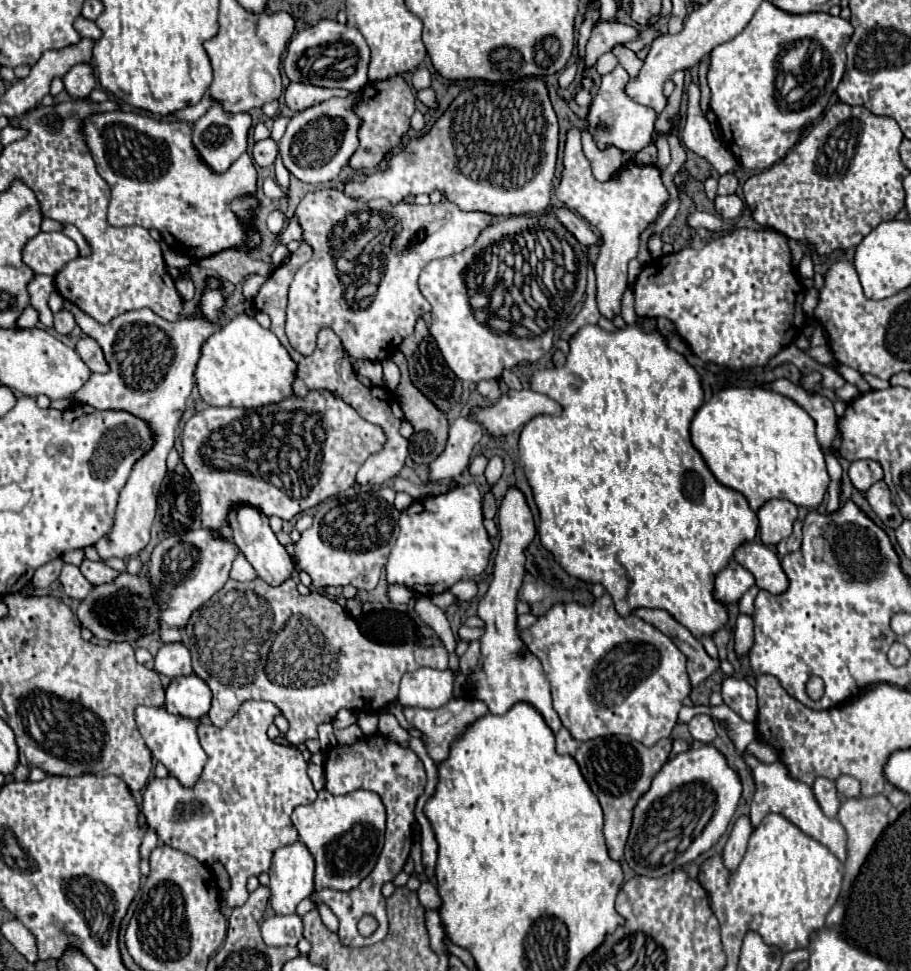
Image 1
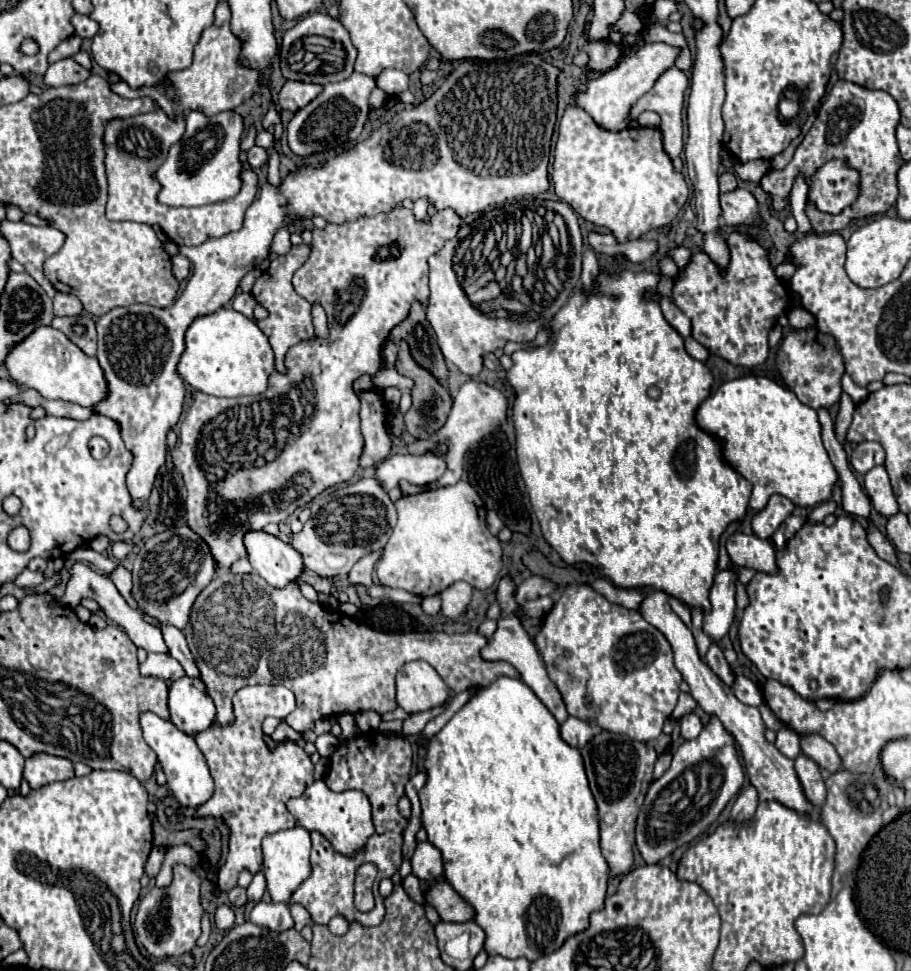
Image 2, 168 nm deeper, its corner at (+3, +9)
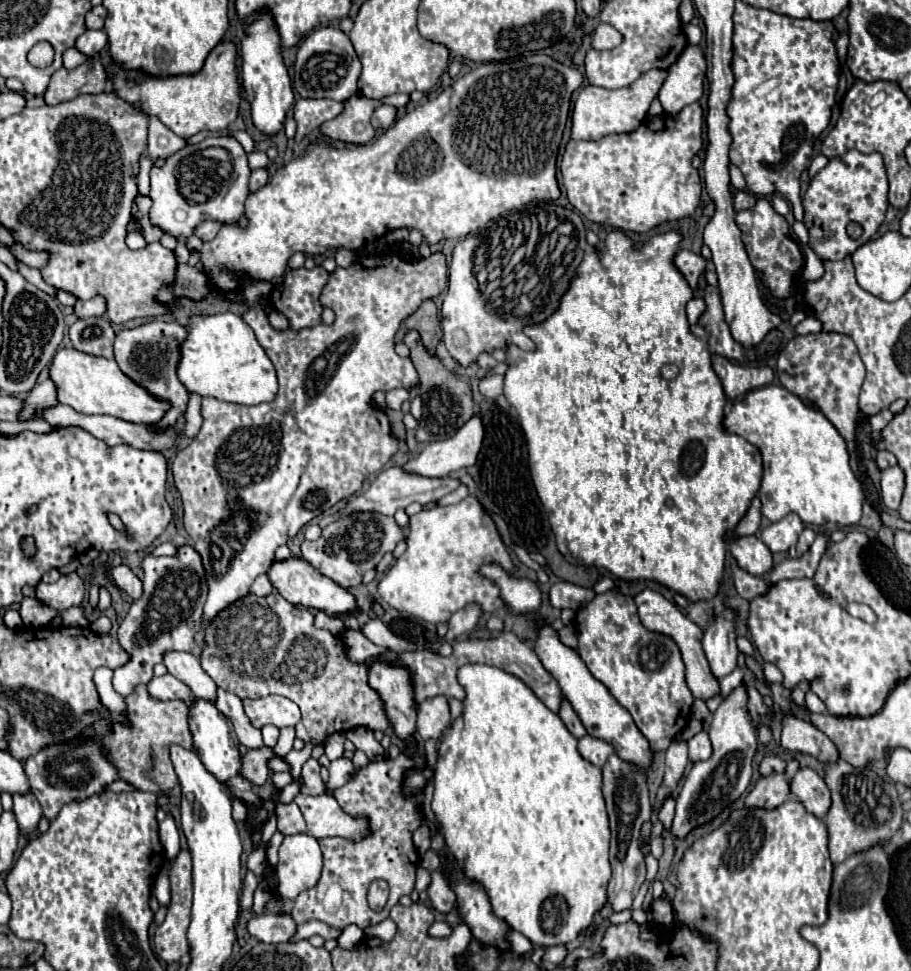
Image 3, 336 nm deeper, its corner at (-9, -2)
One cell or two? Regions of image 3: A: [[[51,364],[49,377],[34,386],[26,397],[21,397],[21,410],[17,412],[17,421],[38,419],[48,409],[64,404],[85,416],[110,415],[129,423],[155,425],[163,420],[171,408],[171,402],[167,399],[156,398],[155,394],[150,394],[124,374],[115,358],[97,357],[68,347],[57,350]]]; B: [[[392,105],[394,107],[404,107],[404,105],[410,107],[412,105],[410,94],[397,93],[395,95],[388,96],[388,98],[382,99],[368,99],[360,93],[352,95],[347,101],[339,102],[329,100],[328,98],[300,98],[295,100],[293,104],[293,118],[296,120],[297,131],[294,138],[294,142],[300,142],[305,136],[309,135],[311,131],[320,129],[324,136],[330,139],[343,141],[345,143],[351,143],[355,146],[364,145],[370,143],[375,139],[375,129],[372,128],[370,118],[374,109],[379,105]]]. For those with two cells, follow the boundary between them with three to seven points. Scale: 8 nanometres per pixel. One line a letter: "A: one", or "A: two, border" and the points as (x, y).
A: two, border (49, 376), (57, 387), (59, 403)
B: two, border (343, 102), (342, 111), (330, 120), (326, 120), (319, 128)

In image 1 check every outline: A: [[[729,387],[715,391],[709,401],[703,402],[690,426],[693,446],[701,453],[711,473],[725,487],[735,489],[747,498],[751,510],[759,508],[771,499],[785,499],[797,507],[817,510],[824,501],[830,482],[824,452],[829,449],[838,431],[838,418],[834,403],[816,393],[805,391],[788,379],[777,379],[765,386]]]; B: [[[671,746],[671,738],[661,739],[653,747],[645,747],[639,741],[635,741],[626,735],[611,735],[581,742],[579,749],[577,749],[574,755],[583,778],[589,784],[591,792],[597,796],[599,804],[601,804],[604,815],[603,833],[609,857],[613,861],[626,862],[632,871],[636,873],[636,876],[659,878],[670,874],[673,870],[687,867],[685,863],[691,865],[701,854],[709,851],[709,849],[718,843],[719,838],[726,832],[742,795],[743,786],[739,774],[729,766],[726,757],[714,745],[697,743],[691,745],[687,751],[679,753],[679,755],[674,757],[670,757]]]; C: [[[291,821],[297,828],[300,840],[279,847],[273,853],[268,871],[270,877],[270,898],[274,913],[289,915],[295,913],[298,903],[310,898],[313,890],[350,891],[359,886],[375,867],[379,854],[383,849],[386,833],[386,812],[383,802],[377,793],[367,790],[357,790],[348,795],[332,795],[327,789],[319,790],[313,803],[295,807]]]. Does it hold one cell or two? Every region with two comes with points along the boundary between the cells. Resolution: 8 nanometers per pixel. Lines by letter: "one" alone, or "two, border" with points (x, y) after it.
A: two, border (764, 386), (792, 398), (810, 416), (815, 423), (816, 440), (822, 448)
B: two, border (669, 756), (632, 810), (631, 826), (623, 848), (623, 860)
C: two, border (299, 840), (306, 846), (314, 861), (313, 883), (315, 889)

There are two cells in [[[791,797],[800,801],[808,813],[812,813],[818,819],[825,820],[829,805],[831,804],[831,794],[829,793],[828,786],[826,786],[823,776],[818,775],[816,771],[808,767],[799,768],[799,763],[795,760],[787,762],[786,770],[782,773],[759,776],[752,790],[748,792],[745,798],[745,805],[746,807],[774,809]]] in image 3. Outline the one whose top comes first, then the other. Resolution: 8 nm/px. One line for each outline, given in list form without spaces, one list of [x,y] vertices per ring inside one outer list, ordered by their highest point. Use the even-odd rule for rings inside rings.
[[[798,761],[787,762],[782,773],[759,776],[745,798],[746,807],[774,809],[791,798],[790,781],[799,768]]]
[[[808,767],[798,768],[789,784],[791,796],[800,801],[808,813],[825,820],[831,794],[823,776]]]

